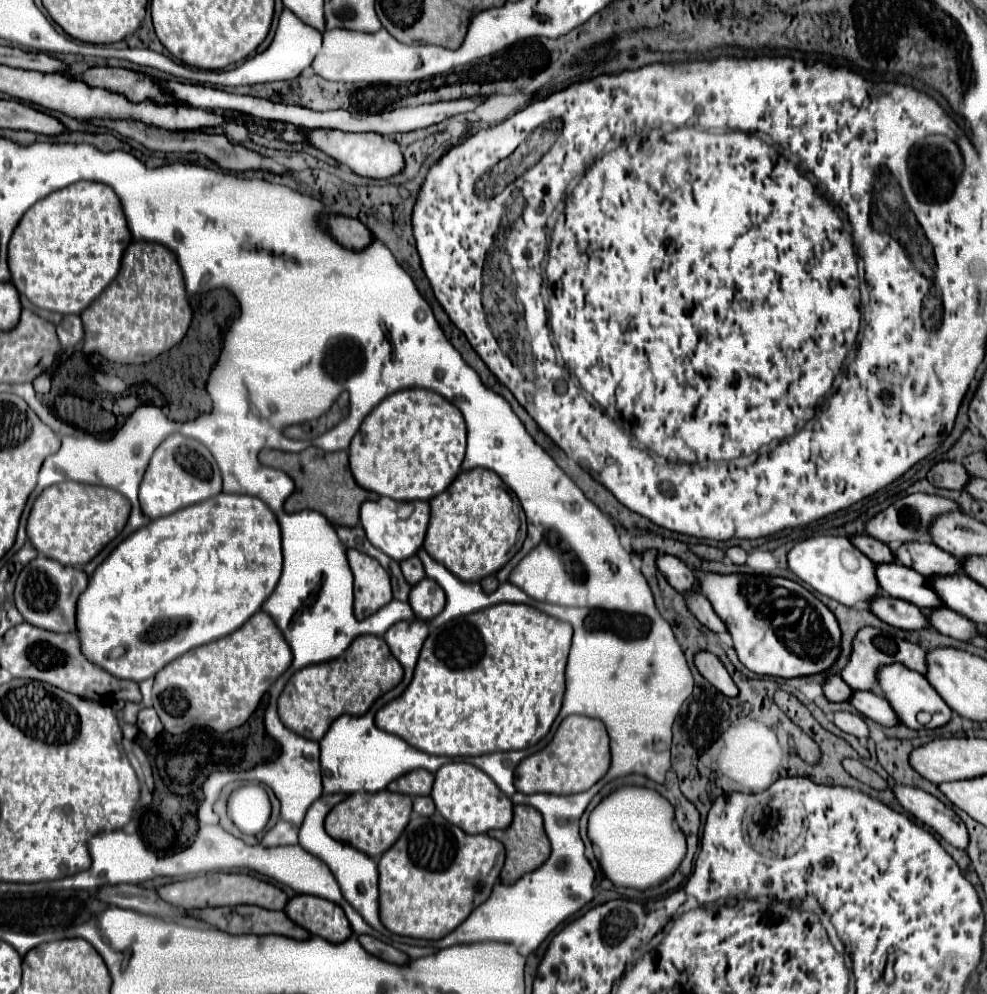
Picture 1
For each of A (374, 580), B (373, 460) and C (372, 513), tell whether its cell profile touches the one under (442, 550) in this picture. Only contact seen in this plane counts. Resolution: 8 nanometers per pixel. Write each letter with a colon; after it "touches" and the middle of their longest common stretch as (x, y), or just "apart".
A: apart
B: touches (446, 488)
C: touches (427, 523)

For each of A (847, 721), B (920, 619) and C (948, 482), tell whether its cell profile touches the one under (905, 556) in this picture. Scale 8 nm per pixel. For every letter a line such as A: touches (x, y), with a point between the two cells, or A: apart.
A: apart
B: apart
C: apart

